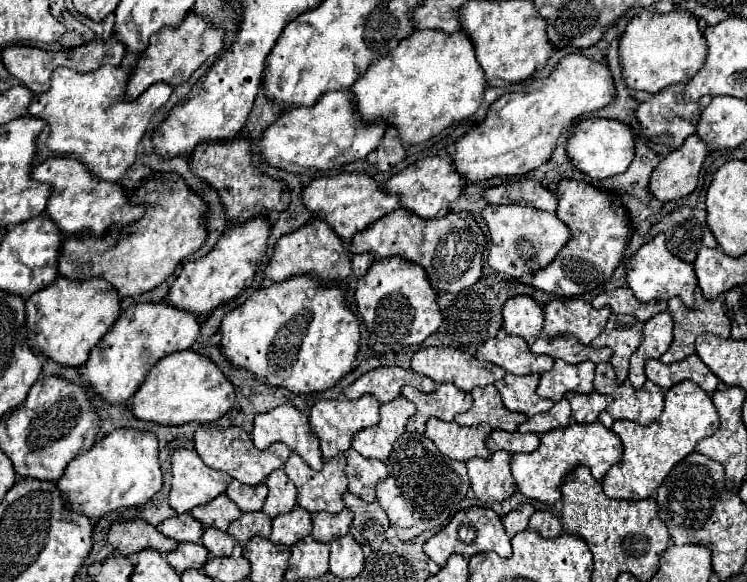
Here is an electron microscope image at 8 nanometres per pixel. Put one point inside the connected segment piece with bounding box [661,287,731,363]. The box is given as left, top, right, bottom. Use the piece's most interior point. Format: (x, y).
(707, 316)

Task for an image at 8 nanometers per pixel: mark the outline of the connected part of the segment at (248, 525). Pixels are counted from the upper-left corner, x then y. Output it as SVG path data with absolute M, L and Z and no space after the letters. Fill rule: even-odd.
M253 511L251 515L241 515L239 519L235 519L235 523L231 523L229 533L235 537L235 541L239 545L245 545L255 535L269 537L269 533L271 533L271 517L263 515L261 511Z

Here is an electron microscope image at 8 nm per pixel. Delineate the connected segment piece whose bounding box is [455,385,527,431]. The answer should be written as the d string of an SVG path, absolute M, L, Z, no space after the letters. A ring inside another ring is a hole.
M495 385L487 387L475 387L471 391L473 395L473 405L469 411L459 413L455 417L455 423L459 425L479 425L479 423L489 423L493 429L503 429L503 431L515 431L519 423L523 423L527 417L509 411Z

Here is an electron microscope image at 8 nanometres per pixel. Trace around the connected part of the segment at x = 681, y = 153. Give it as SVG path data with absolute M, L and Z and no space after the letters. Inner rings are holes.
M695 133L689 135L677 151L663 157L653 169L649 181L649 191L653 193L653 197L661 203L667 203L693 193L705 157L707 145L703 143L703 139L699 139L699 135Z

